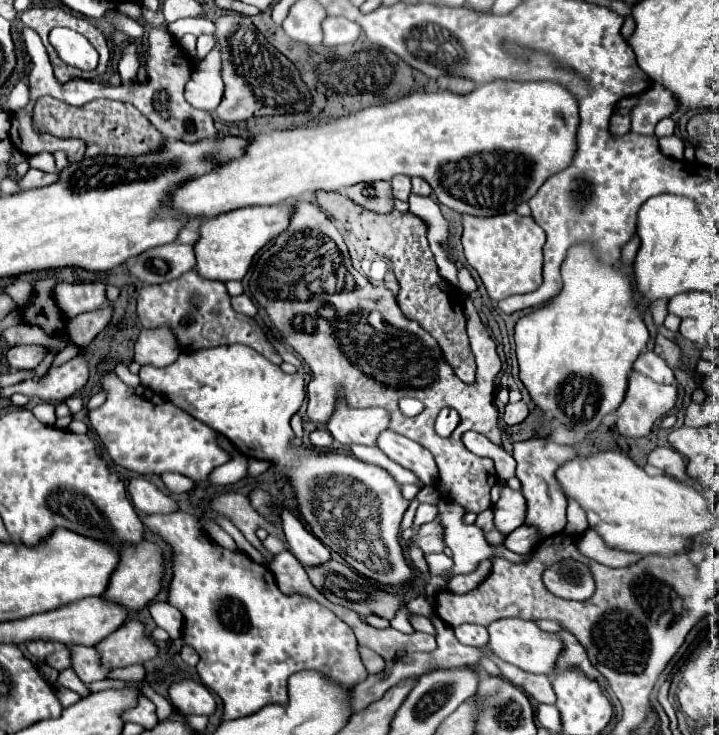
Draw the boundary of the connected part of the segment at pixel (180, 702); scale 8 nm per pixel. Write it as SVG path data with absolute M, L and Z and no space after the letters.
M172 681L168 687L168 697L176 711L184 715L212 715L216 711L216 701L212 693L196 681Z

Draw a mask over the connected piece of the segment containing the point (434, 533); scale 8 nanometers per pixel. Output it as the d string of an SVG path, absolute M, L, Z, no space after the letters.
M424 523L414 529L412 537L408 543L414 543L422 549L424 555L428 553L442 553L446 543L444 543L444 529L436 527L436 523Z

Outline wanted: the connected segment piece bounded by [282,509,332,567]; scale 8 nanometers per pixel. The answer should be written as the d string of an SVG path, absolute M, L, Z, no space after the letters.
M284 509L282 519L284 519L286 541L290 545L292 555L300 561L300 565L318 567L324 565L328 559L332 559L328 547L320 539L316 539L308 529L304 529L302 521L294 517L288 509Z

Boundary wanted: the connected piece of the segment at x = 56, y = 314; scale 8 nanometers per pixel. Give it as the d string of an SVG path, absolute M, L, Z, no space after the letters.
M46 277L46 281L36 281L34 305L28 305L24 309L24 319L30 321L32 325L42 327L48 335L60 333L64 329L62 313L60 313L60 309L56 307L56 303L50 295L54 285L56 285L56 281L50 279L50 277Z

